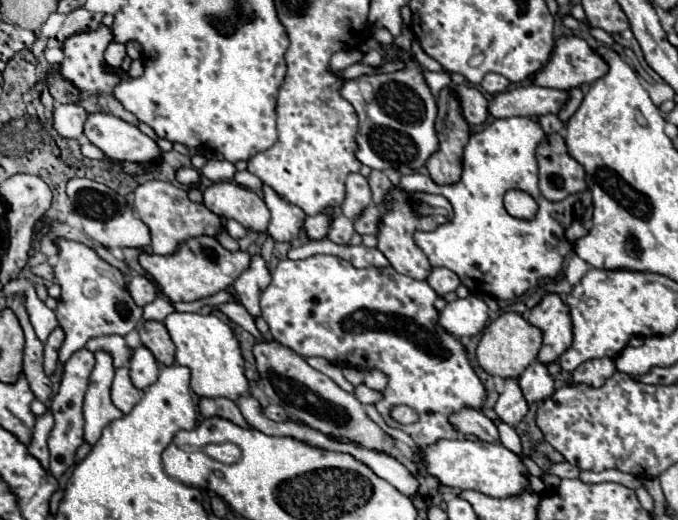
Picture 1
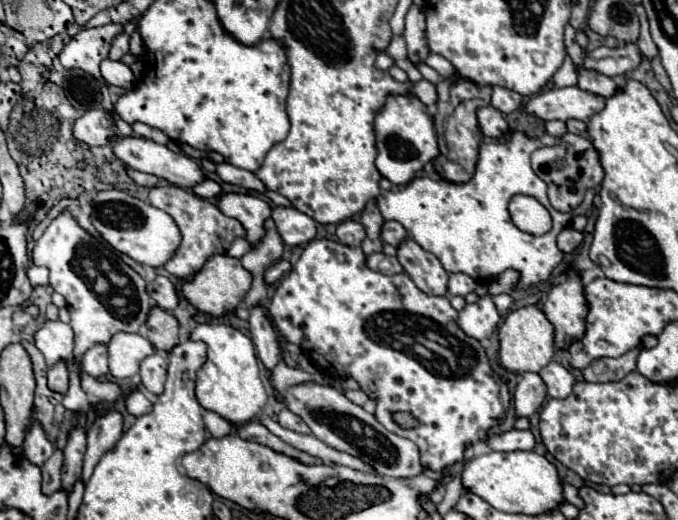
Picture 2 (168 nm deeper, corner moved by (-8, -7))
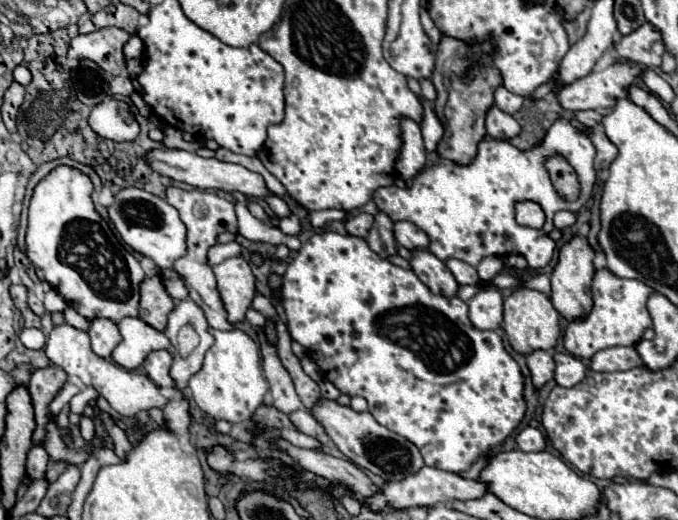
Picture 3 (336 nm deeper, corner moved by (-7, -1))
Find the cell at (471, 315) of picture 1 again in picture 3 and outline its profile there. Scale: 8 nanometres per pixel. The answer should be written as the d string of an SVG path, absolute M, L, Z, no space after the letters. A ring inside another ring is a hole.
M497 289L479 291L469 301L469 319L477 329L497 329L503 321L503 297Z

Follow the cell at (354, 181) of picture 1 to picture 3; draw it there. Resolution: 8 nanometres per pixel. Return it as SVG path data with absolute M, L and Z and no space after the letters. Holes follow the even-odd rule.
M385 213L375 215L375 223L373 223L365 241L383 259L387 259L391 255L397 255L397 241L395 241L395 235L393 235L393 221Z

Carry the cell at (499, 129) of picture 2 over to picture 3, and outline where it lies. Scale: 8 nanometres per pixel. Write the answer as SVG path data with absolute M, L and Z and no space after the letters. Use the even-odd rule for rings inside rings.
M495 105L489 109L489 113L487 113L487 133L493 139L513 139L515 135L519 135L519 131L521 131L519 123L509 113L503 113Z

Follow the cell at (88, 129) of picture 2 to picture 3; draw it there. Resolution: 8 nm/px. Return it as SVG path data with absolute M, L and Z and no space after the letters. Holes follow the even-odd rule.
M105 99L89 115L93 131L111 141L133 141L139 135L139 123L125 101Z

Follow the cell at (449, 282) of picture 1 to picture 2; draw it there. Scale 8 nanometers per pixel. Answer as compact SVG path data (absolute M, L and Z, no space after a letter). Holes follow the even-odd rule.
M452 273L450 281L448 281L448 295L468 295L476 289L476 283L472 277L464 275L464 273Z

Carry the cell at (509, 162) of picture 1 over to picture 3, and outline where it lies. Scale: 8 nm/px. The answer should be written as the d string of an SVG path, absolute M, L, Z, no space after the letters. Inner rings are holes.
M557 119L545 133L543 141L531 151L519 151L509 141L485 137L469 165L443 161L421 171L413 179L411 187L401 189L391 185L377 189L373 201L389 215L391 221L411 221L421 227L431 239L431 253L443 261L457 257L471 265L479 265L479 261L487 255L501 257L519 253L529 261L531 269L543 269L555 253L555 243L547 235L553 231L553 215L563 209L579 211L587 203L595 183L593 159L595 147L591 139L583 131L577 131L569 119ZM555 155L565 157L577 173L581 193L575 201L563 199L549 179L545 161ZM519 201L533 201L541 205L545 211L543 229L531 229L515 221L515 205Z

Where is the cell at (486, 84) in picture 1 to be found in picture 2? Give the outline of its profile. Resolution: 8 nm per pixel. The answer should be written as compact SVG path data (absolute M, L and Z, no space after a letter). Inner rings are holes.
M494 87L492 89L492 107L496 107L502 113L512 113L522 105L522 95L516 91L510 91L506 87Z

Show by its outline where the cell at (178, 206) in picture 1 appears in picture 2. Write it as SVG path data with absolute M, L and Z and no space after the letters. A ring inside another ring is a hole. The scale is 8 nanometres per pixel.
M160 185L160 187L150 189L148 199L154 207L166 211L182 233L182 243L178 245L176 253L164 263L164 269L168 273L172 273L174 277L188 279L194 271L198 271L206 263L206 259L210 255L226 253L236 237L244 237L244 229L236 219L222 215L212 201L200 199L194 193L190 193L188 189L182 189L176 185Z

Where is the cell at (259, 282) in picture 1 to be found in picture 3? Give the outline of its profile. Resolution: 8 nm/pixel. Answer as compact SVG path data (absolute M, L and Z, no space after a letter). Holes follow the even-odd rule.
M259 329L259 341L261 341L261 353L263 353L263 371L265 371L265 377L271 387L273 405L279 411L283 411L285 415L301 409L303 403L301 403L299 395L295 393L293 381L291 381L289 373L285 371L285 367L281 365L281 361L277 357L277 349L265 341L263 329Z

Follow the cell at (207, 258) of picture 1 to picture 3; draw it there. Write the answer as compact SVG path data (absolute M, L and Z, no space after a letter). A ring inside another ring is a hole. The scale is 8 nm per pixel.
M237 255L213 267L213 273L217 277L217 287L221 291L229 321L243 321L255 297L255 275L251 271L251 265Z

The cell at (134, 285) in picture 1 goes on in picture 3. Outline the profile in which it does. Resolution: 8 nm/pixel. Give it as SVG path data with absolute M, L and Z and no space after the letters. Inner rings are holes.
M165 269L161 271L161 279L165 283L165 289L167 293L173 297L173 299L187 299L189 297L189 291L185 287L185 281L183 277L175 271L175 269Z

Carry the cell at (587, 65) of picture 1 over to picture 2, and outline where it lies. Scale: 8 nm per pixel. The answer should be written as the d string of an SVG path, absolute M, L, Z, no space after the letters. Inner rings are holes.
M626 43L620 47L596 47L584 53L582 67L588 71L602 73L606 77L622 77L630 69L636 69L640 63L640 51L634 43Z

